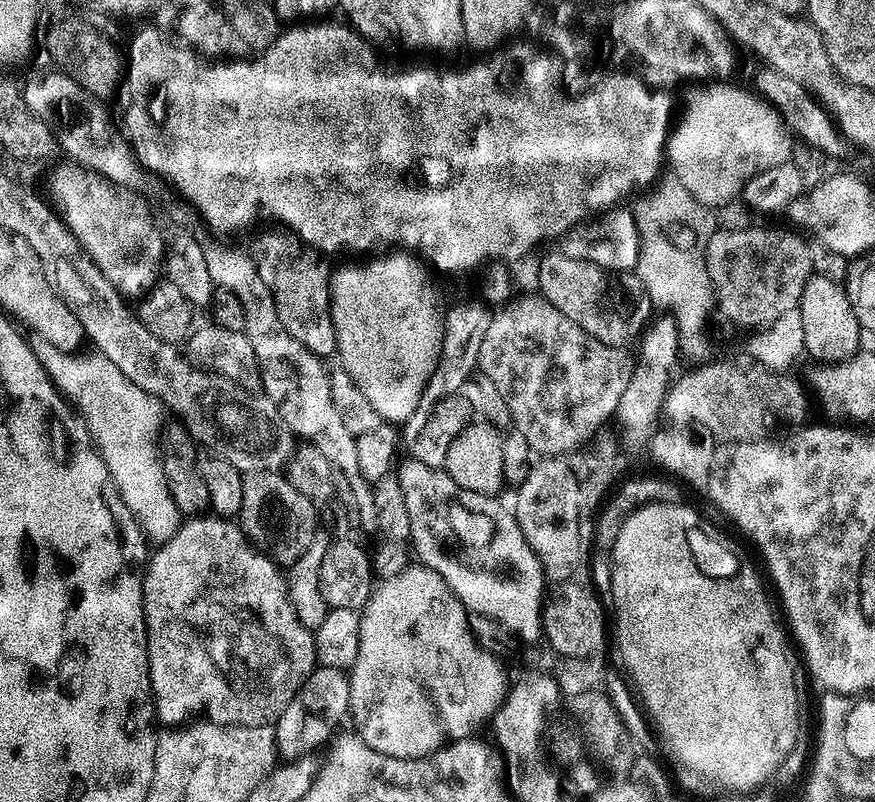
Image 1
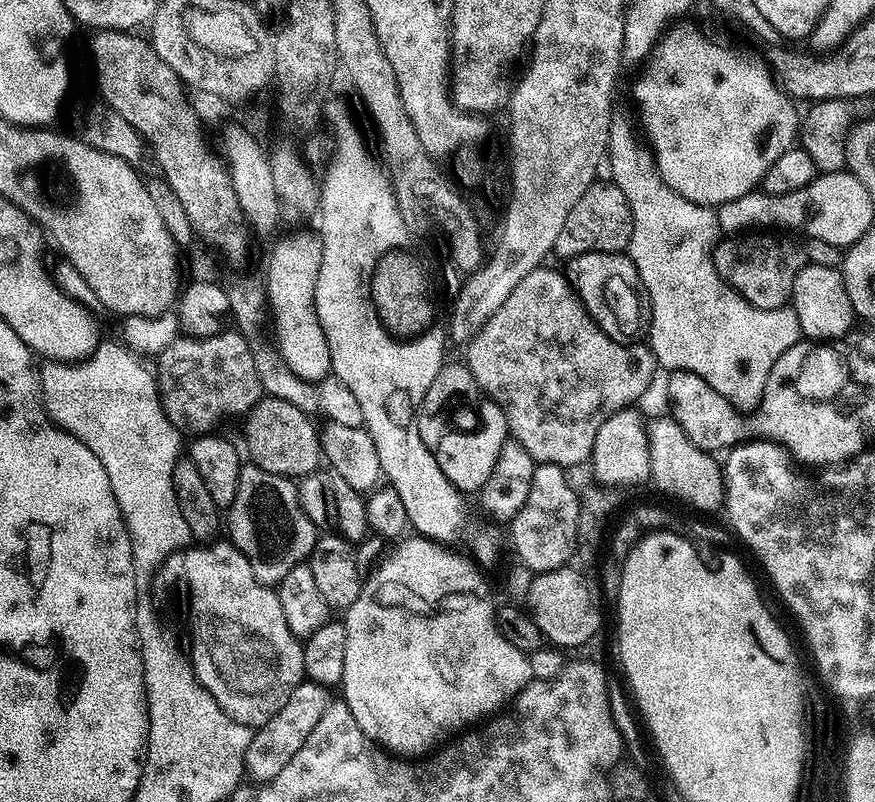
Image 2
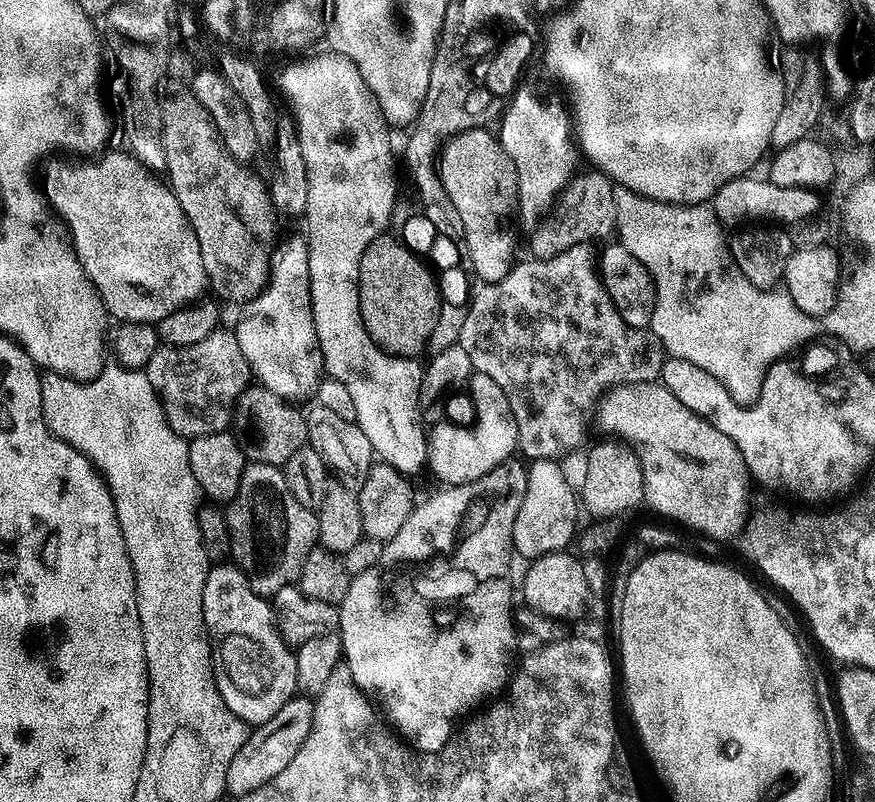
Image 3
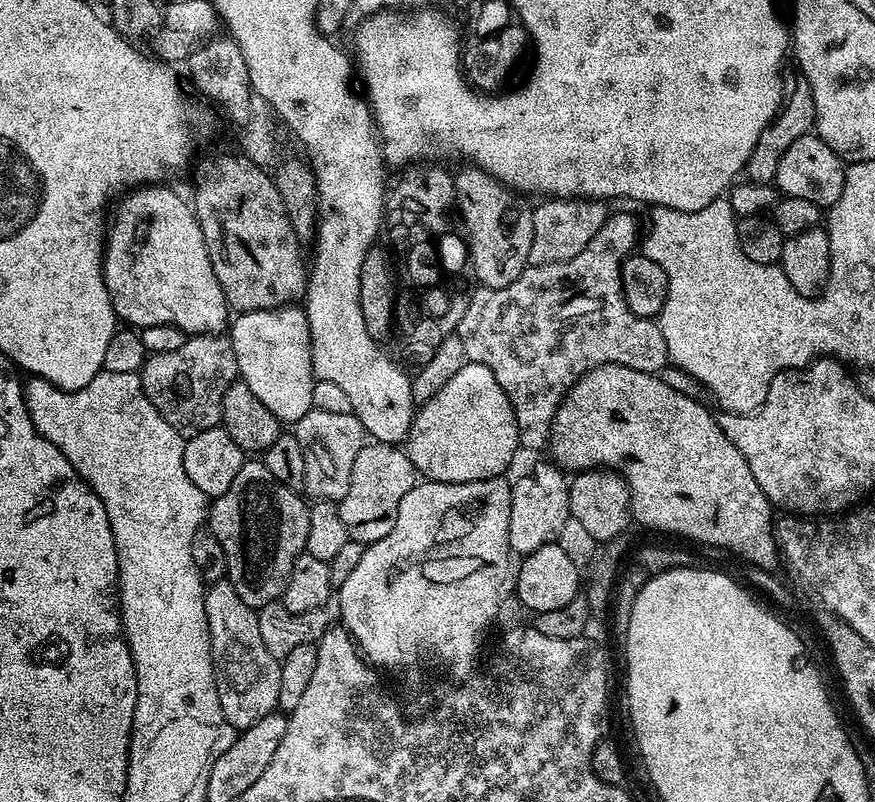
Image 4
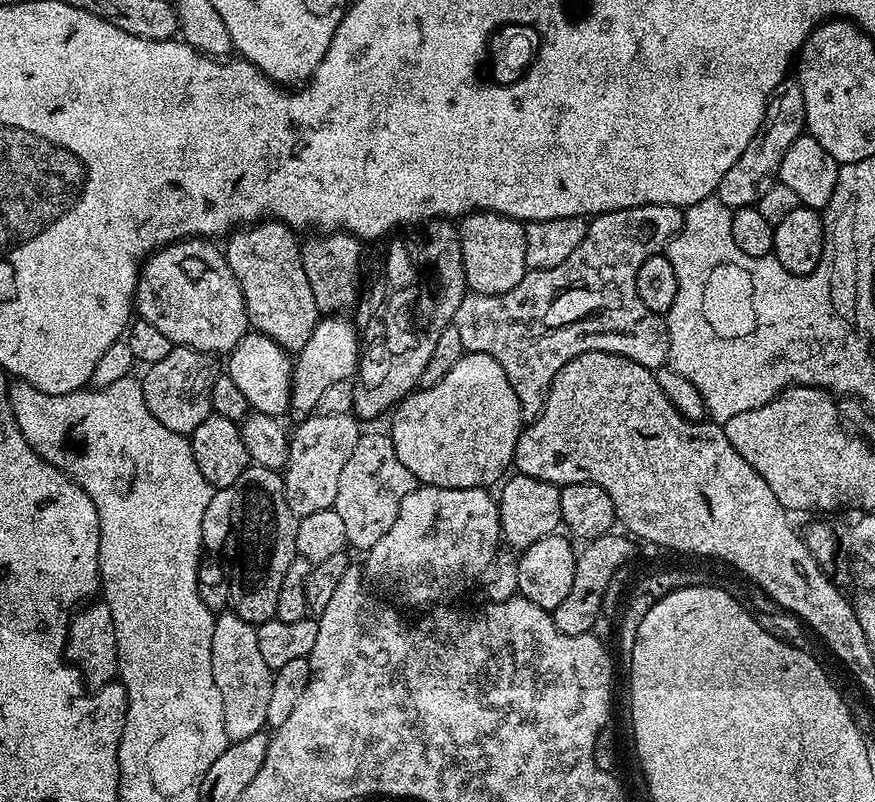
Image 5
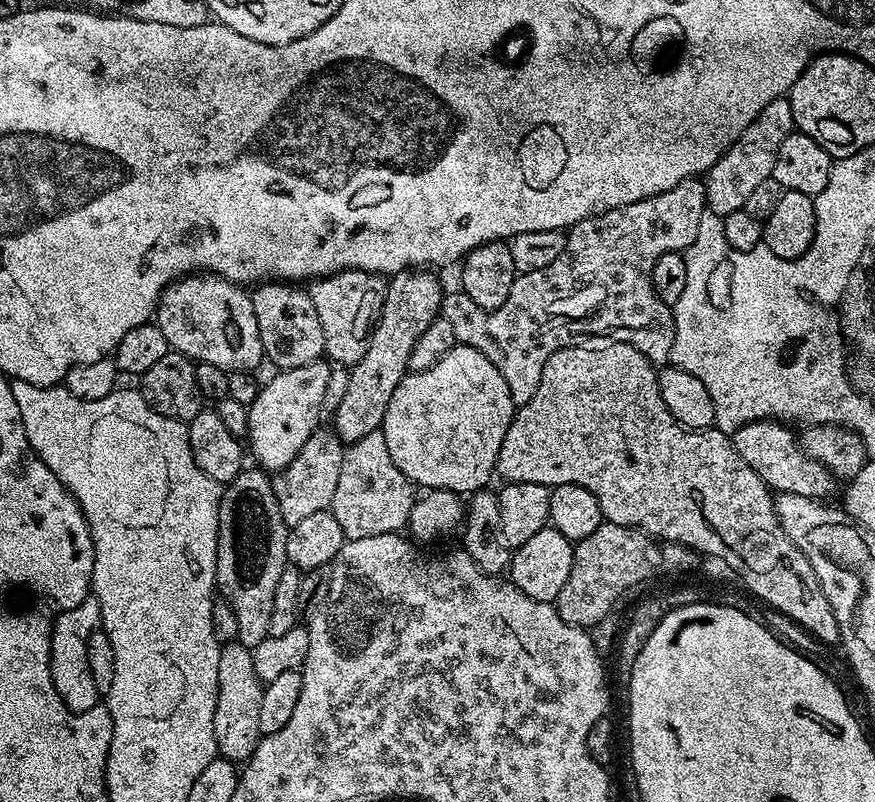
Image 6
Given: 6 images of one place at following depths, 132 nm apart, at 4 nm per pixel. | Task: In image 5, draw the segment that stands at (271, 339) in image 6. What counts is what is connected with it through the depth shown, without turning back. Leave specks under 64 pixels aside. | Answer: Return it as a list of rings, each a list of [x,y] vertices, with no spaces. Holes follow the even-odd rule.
[[[261,220],[233,231],[227,237],[228,245],[222,248],[234,278],[238,278],[238,286],[246,302],[249,325],[256,332],[268,336],[288,354],[300,352],[302,346],[310,342],[310,334],[314,334],[314,326],[322,318],[320,307],[314,302],[314,290],[310,290],[310,282],[306,279],[306,270],[300,257],[301,241],[296,240],[296,236],[293,229],[278,220]]]

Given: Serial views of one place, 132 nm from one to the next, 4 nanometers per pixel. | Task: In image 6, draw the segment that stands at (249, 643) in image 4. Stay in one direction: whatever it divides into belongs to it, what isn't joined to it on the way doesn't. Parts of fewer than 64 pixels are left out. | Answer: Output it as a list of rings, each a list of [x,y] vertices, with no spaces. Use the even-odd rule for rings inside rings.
[[[229,642],[220,650],[218,658],[218,698],[214,706],[214,742],[223,759],[246,762],[254,754],[262,738],[258,726],[264,685],[254,674],[252,649],[239,642]]]

